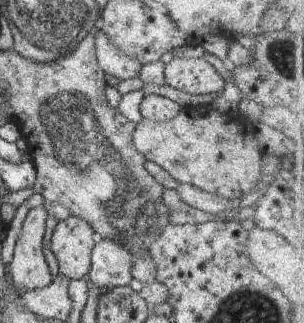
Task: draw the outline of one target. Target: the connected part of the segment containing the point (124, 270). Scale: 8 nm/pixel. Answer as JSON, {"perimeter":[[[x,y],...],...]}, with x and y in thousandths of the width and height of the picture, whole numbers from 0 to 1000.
{"perimeter":[[[322,734],[299,786],[299,833],[283,861],[319,892],[424,885],[434,870],[441,783],[388,740]]]}

